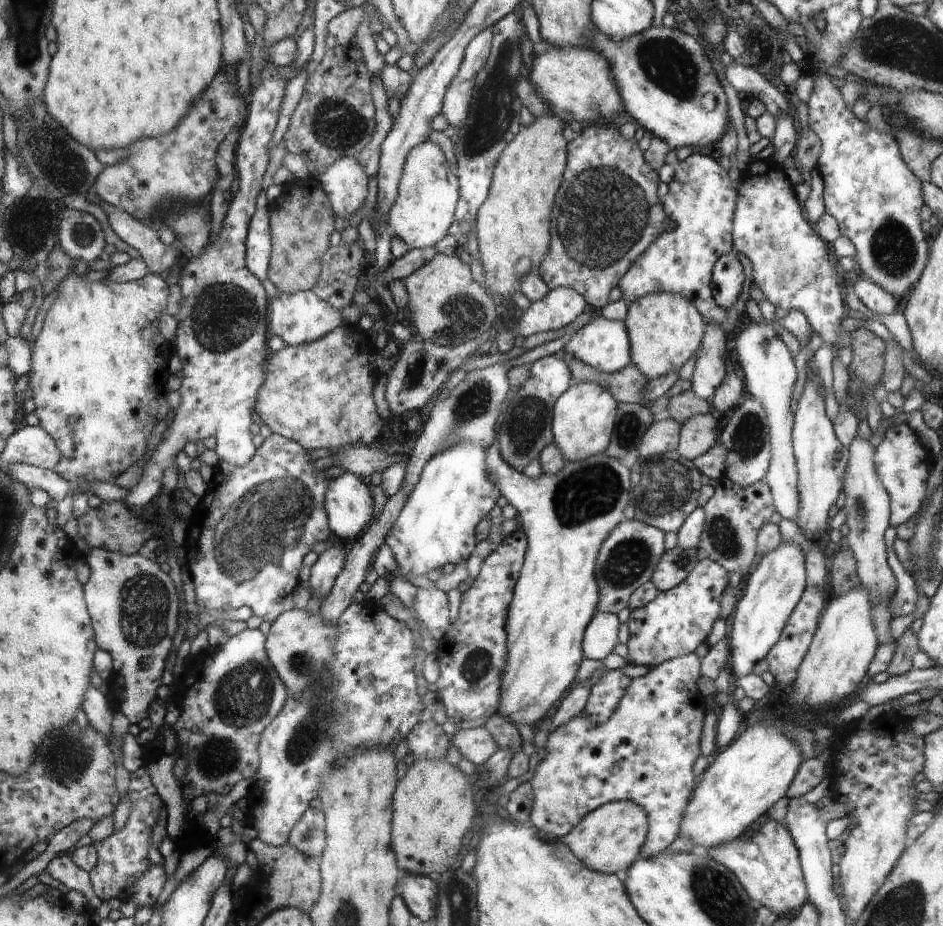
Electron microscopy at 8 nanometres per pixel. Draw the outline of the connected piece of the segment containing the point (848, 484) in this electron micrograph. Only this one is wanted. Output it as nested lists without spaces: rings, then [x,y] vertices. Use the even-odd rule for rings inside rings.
[[[857,434],[855,438],[850,442],[850,446],[848,446],[847,450],[850,452],[850,462],[847,469],[847,474],[844,476],[844,498],[846,502],[844,502],[844,513],[846,518],[845,524],[848,526],[850,530],[848,530],[848,536],[846,537],[847,547],[850,551],[853,552],[856,563],[858,563],[859,568],[859,576],[862,586],[864,586],[868,593],[871,595],[871,602],[873,606],[875,606],[875,613],[873,614],[873,618],[875,619],[875,626],[879,627],[879,634],[881,635],[881,644],[884,642],[888,643],[896,643],[897,639],[890,636],[890,621],[895,622],[896,620],[893,618],[890,608],[887,606],[888,600],[890,600],[890,596],[896,592],[897,582],[896,577],[892,573],[890,566],[888,566],[887,562],[887,553],[884,543],[884,535],[886,530],[889,528],[889,517],[891,514],[890,509],[890,500],[888,492],[884,489],[882,482],[877,474],[877,469],[875,466],[875,451],[877,448],[874,448],[873,444],[868,440],[862,440],[862,438],[858,437]]]

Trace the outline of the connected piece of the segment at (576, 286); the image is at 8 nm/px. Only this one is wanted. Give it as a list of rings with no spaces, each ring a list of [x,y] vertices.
[[[583,126],[582,134],[576,136],[572,142],[567,145],[567,166],[564,172],[564,180],[560,190],[556,192],[556,200],[554,200],[552,214],[550,216],[550,246],[549,252],[542,264],[540,264],[537,274],[542,278],[542,281],[548,286],[548,289],[558,289],[567,287],[576,290],[578,294],[582,295],[586,300],[588,307],[599,312],[603,307],[609,304],[610,292],[613,288],[619,286],[627,271],[631,268],[632,262],[640,256],[640,254],[648,248],[648,246],[655,240],[655,237],[668,230],[670,224],[666,221],[664,210],[656,198],[656,188],[658,188],[658,174],[647,163],[646,156],[642,156],[640,148],[638,148],[638,141],[626,140],[624,136],[614,136],[612,130],[606,128],[587,128]]]

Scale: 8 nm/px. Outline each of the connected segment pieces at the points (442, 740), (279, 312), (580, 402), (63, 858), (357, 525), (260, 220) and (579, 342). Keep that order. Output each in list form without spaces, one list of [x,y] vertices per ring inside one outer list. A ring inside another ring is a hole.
[[[432,720],[421,723],[408,734],[408,748],[415,759],[438,759],[446,756],[449,737]]]
[[[276,290],[276,294],[272,296],[269,329],[272,330],[272,336],[280,336],[287,345],[302,346],[319,341],[327,334],[334,333],[342,321],[341,314],[340,320],[338,320],[338,312],[332,308],[331,303],[320,298],[314,291],[286,294]]]
[[[591,381],[574,382],[554,407],[554,443],[560,448],[564,459],[582,461],[597,453],[604,453],[610,445],[615,426],[618,400],[606,387]]]
[[[59,853],[48,863],[48,867],[44,871],[49,873],[53,879],[65,884],[69,890],[78,890],[78,892],[86,894],[87,900],[94,909],[100,908],[104,904],[102,898],[96,894],[91,873],[80,868],[70,854]]]
[[[345,473],[332,480],[325,498],[332,532],[344,544],[352,542],[372,520],[370,490],[358,476]]]
[[[262,190],[257,198],[257,206],[248,225],[245,240],[248,270],[261,281],[267,279],[271,254],[270,205],[265,191]]]
[[[601,314],[588,322],[568,340],[562,351],[595,370],[616,373],[631,364],[631,340],[624,321],[607,320]]]

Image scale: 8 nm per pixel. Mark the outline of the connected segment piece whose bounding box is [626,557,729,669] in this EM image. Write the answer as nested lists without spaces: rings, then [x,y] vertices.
[[[702,557],[696,564],[693,572],[681,584],[675,588],[665,592],[659,592],[659,596],[649,605],[640,609],[631,611],[628,618],[628,626],[630,627],[630,640],[628,640],[628,656],[626,660],[628,665],[644,665],[651,669],[663,665],[665,661],[684,657],[694,652],[710,634],[712,624],[718,620],[718,612],[720,612],[720,596],[724,595],[728,587],[728,572],[719,566],[714,560]]]

